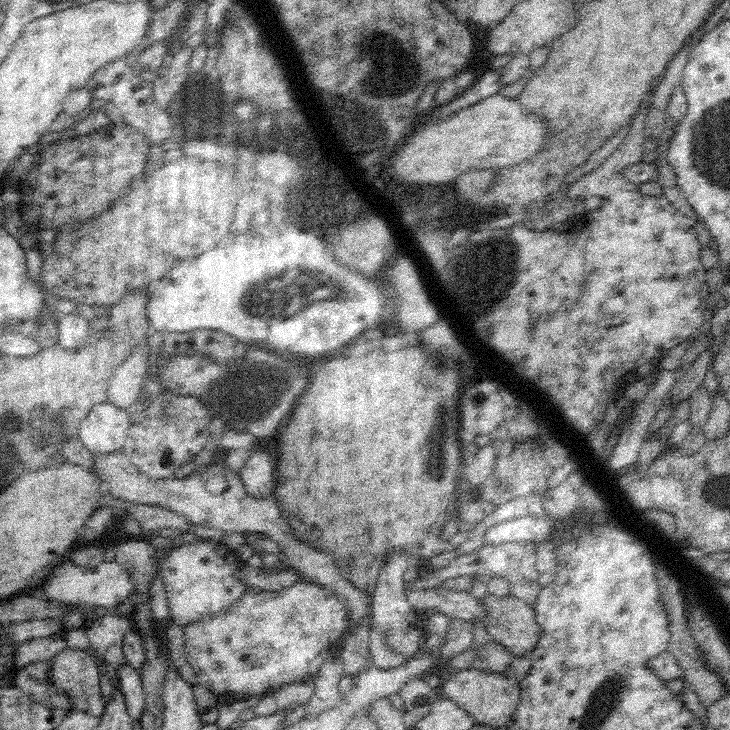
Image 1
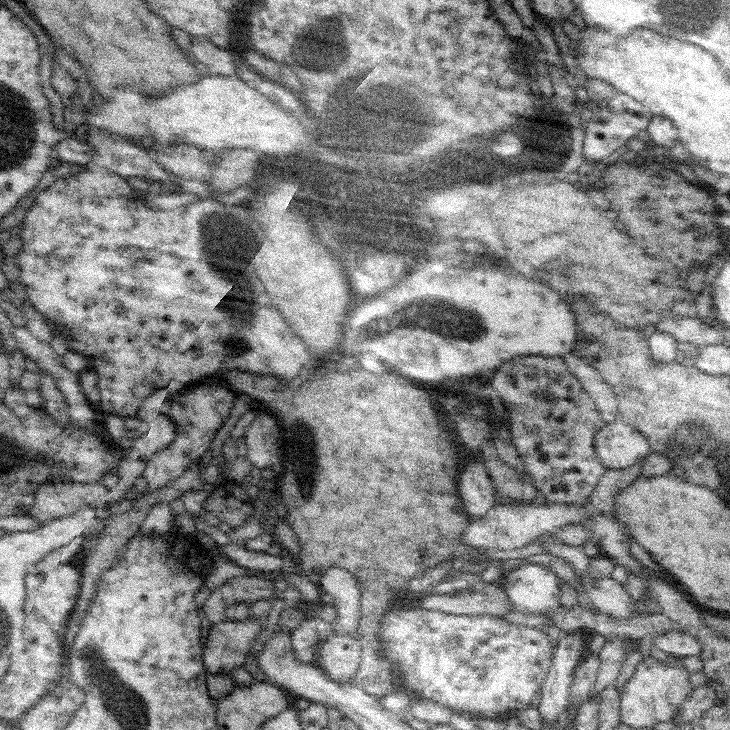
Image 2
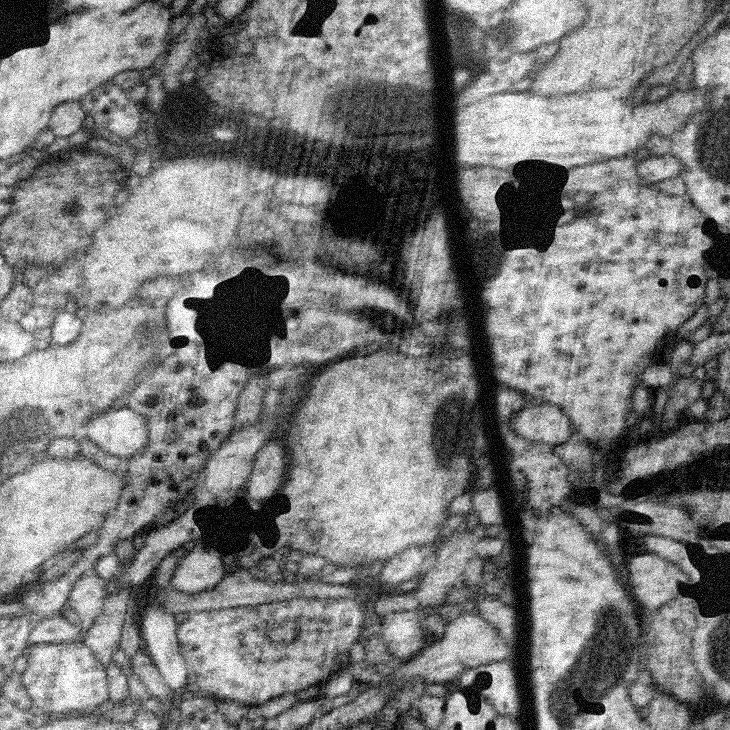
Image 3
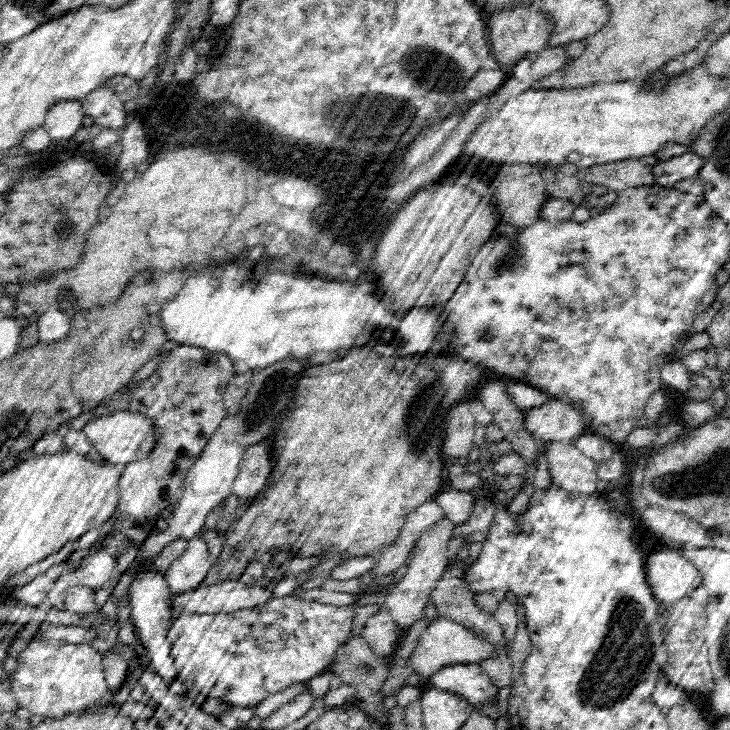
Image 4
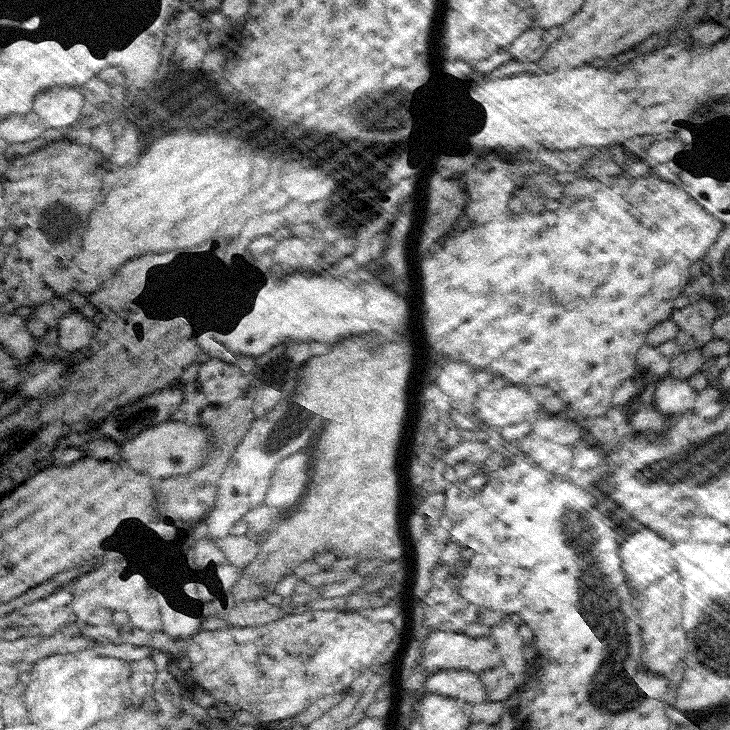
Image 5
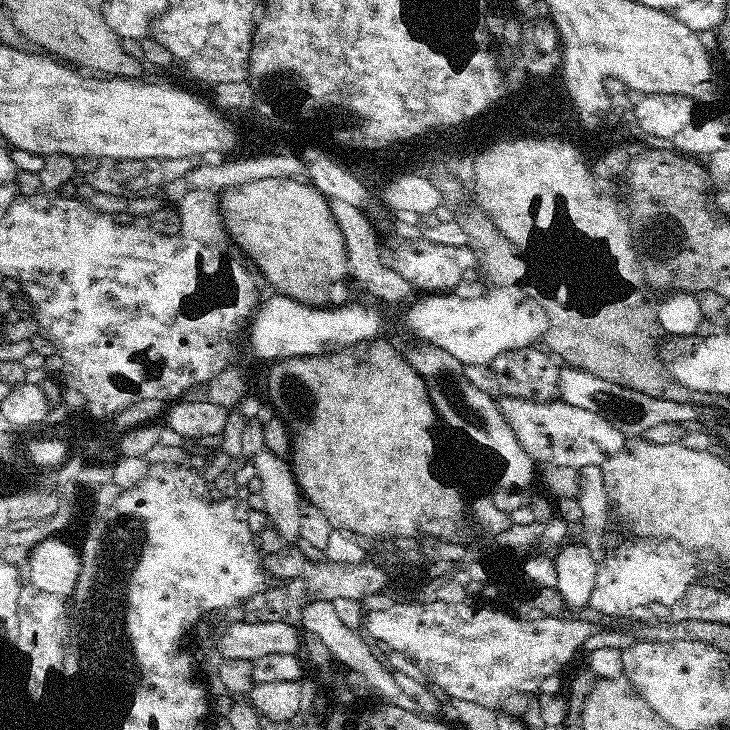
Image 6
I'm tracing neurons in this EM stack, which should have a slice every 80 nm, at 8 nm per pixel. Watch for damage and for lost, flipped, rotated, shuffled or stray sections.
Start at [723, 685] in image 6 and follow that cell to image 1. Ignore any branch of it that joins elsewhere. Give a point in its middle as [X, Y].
[79, 678]

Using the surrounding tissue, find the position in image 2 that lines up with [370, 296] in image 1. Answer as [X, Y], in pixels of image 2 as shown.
[370, 322]

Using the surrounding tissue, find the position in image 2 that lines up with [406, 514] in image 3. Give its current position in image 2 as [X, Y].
[340, 529]

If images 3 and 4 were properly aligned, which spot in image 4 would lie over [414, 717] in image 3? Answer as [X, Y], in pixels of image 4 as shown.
[393, 720]

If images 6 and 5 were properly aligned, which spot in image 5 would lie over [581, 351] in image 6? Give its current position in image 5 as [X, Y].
[173, 364]

